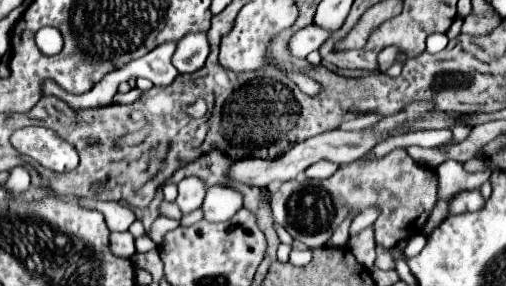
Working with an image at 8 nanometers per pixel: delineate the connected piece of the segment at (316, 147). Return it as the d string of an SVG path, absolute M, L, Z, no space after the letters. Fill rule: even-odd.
M418 101L418 103L412 103L406 111L398 113L398 115L390 115L390 117L384 117L384 121L380 121L378 125L374 125L372 129L364 129L364 131L340 131L340 129L334 129L334 131L328 131L328 133L320 133L316 137L310 137L298 145L294 145L290 151L286 151L284 155L276 157L276 159L244 159L244 161L238 161L232 165L230 169L230 179L234 181L240 181L240 183L248 183L248 185L258 185L258 187L268 187L272 183L282 183L282 181L290 181L294 179L298 173L306 171L312 163L320 161L320 159L330 159L330 161L336 161L336 163L352 163L356 159L360 159L364 153L368 153L376 143L384 141L386 139L386 131L406 123L408 119L414 119L422 113L428 113L428 111L436 111L436 107L430 103L430 101Z

